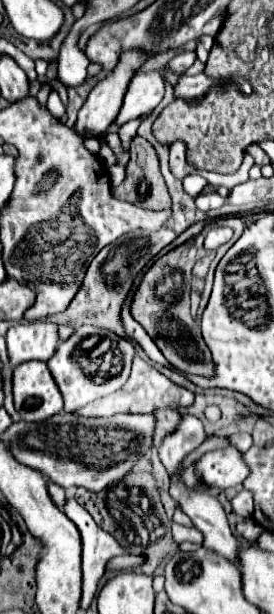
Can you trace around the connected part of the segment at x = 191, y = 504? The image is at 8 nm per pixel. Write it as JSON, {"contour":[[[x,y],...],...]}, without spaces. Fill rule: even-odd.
{"contour":[[[179,475],[171,479],[171,497],[179,501],[181,509],[191,517],[193,525],[203,533],[205,541],[203,545],[231,563],[239,565],[239,541],[231,533],[225,511],[221,503],[215,497],[199,495],[187,491],[183,485],[179,485]]]}

